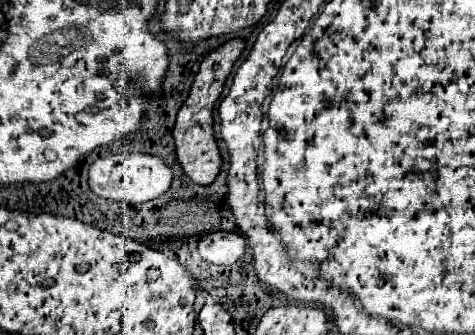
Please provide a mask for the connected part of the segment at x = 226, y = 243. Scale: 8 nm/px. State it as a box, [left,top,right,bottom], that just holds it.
[198,231,246,265]

